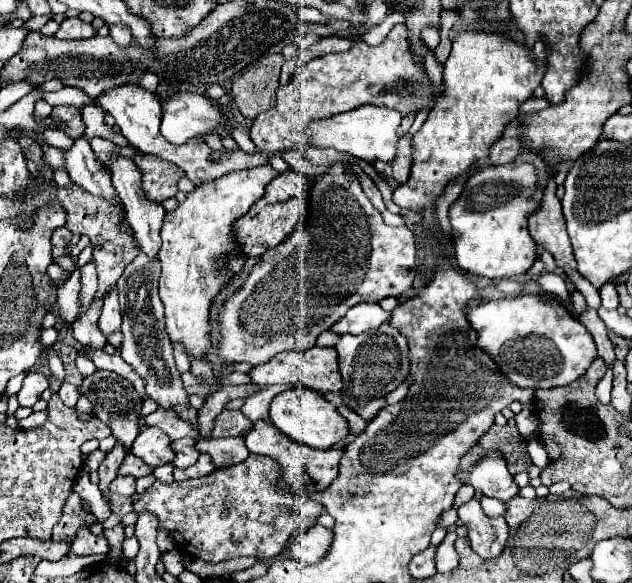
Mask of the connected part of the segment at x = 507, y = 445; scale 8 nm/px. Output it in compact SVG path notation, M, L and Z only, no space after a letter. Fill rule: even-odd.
M491 425L491 429L479 439L479 445L473 447L473 451L469 451L467 455L463 455L461 459L461 465L459 467L471 467L471 457L479 457L487 451L499 451L503 453L503 457L509 461L509 471L511 475L519 473L517 469L525 469L529 463L511 463L515 459L529 459L527 457L527 451L525 451L525 443L523 439L519 437L519 433L511 427L511 425L505 425L505 427L499 427L499 425Z

